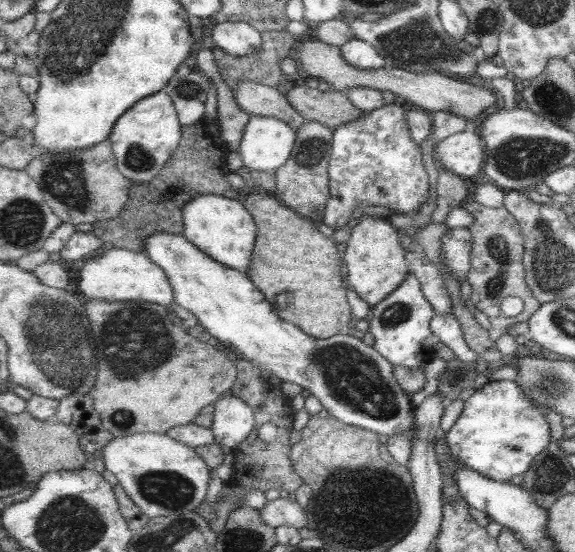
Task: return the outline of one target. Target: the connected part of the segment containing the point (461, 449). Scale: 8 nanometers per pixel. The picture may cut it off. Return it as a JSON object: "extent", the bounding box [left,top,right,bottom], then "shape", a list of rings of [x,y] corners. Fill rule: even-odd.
{"extent":[445,380,550,481],"shape":[[[510,380],[489,381],[462,402],[460,415],[445,434],[445,445],[453,459],[462,461],[468,468],[496,481],[508,481],[524,473],[532,459],[550,445],[550,426],[544,411],[524,398],[524,392]]]}

